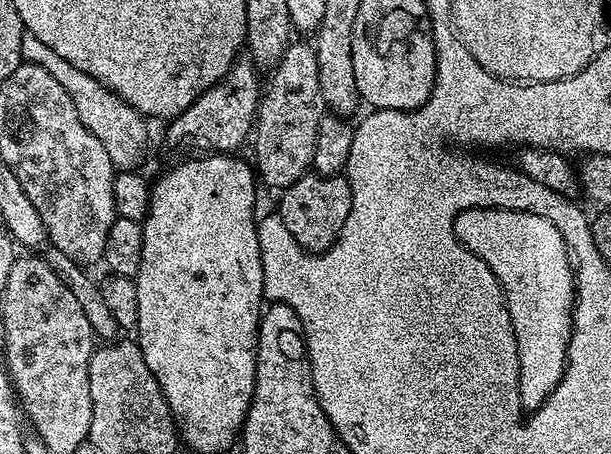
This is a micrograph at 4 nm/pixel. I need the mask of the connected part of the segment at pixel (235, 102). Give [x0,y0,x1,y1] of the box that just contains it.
[166,62,260,153]

